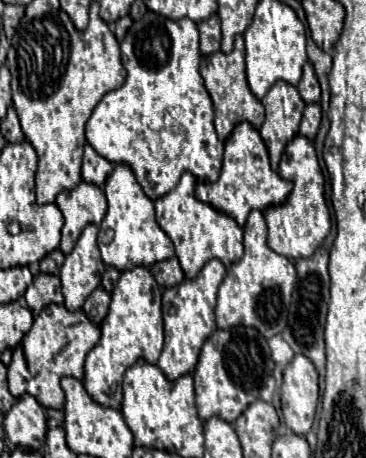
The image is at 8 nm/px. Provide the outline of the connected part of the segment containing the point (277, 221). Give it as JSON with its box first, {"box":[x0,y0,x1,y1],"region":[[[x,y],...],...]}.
{"box":[264,135,330,259],"region":[[[296,135],[282,153],[278,173],[280,177],[290,179],[294,187],[282,205],[264,209],[264,219],[268,225],[268,245],[288,259],[310,257],[330,231],[330,213],[324,199],[324,175],[318,165],[312,141]]]}

